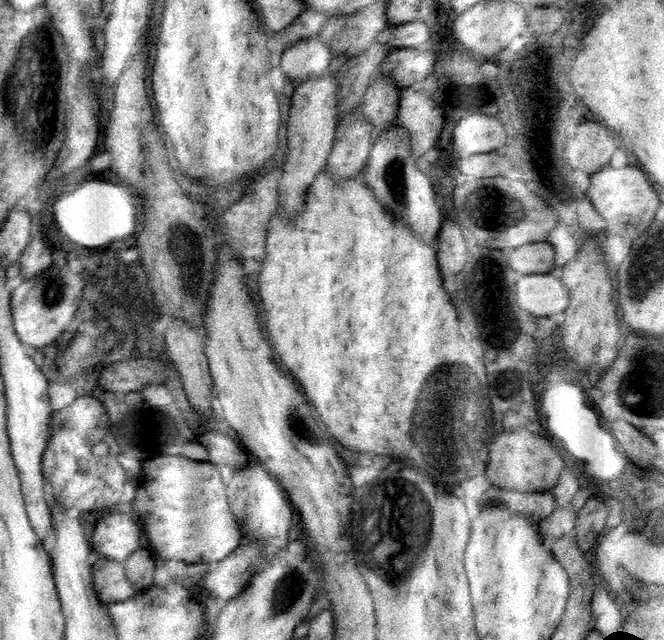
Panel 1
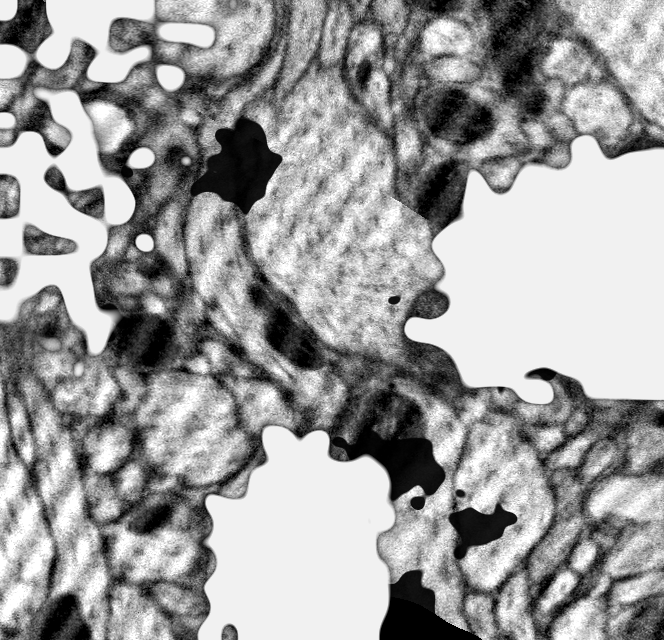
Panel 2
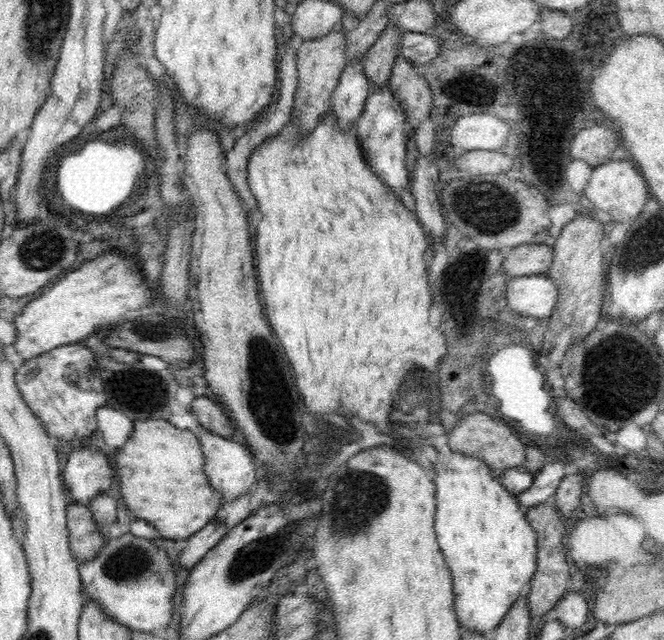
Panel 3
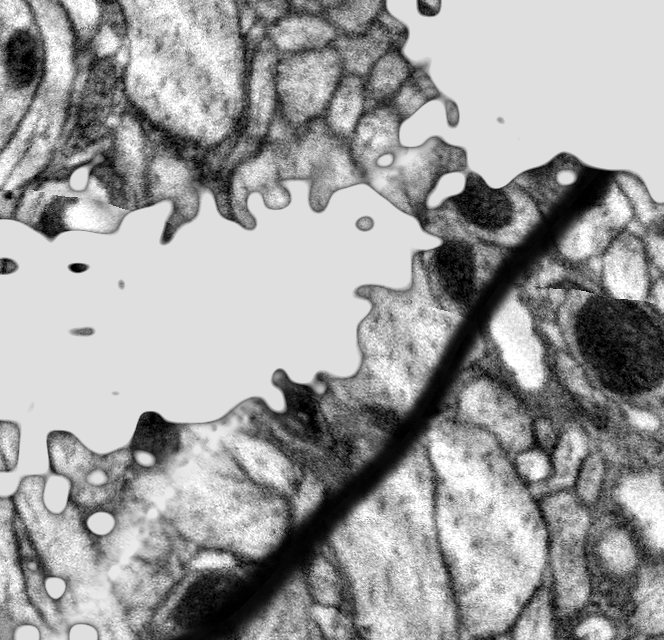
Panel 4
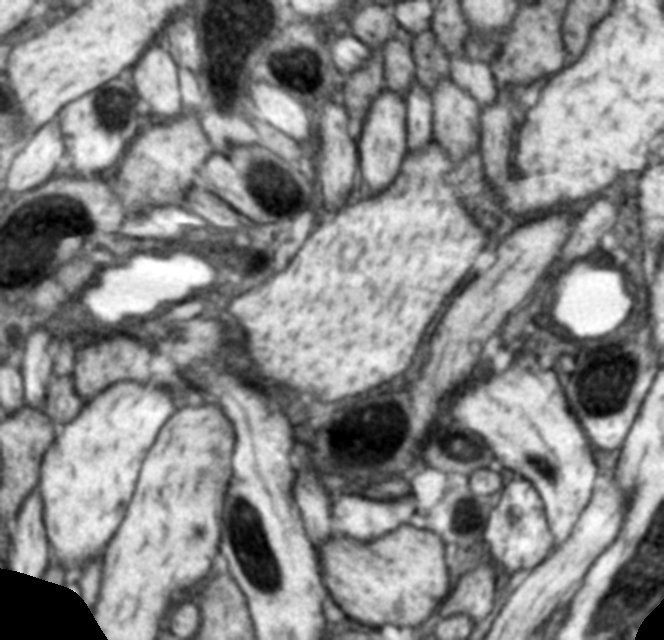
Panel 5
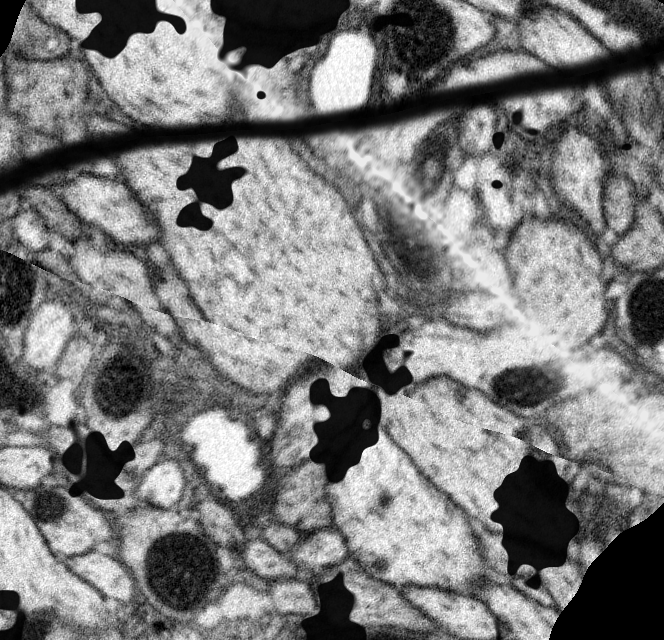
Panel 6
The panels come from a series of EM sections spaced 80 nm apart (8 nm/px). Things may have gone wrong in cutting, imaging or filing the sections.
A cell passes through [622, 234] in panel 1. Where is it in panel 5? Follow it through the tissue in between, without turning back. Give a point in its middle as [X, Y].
[156, 79]

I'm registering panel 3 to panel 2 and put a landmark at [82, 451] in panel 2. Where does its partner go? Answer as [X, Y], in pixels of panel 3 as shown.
[62, 483]

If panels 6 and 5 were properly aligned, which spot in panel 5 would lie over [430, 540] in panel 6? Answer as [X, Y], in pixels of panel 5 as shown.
[89, 489]

